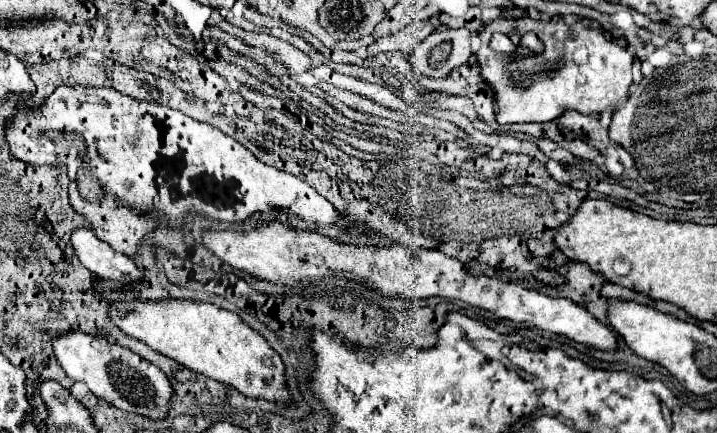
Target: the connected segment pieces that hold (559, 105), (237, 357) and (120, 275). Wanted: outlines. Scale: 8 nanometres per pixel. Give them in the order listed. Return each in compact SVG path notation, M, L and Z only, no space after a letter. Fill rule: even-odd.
M529 16L523 18L499 18L485 26L479 34L481 50L477 52L477 62L481 76L495 90L495 120L499 124L513 122L551 122L567 110L577 110L581 114L601 114L627 98L627 90L633 84L631 64L633 54L627 52L615 38L603 34L603 30L583 28L583 22L575 22L577 28L567 28L563 20L547 22L541 28L539 20ZM493 32L507 34L515 46L527 32L535 32L545 44L545 54L541 64L525 66L525 52L519 48L515 54L497 54L489 48Z
M163 300L163 302L117 302L109 312L111 320L129 336L145 342L153 350L175 358L189 370L205 374L217 382L237 388L243 396L277 404L291 404L285 384L285 364L269 342L249 328L237 314L209 302Z
M79 228L71 234L71 244L81 260L81 264L91 270L97 278L113 280L121 284L133 284L135 280L143 280L143 272L135 266L135 262L115 252L107 242L99 240L93 230Z

